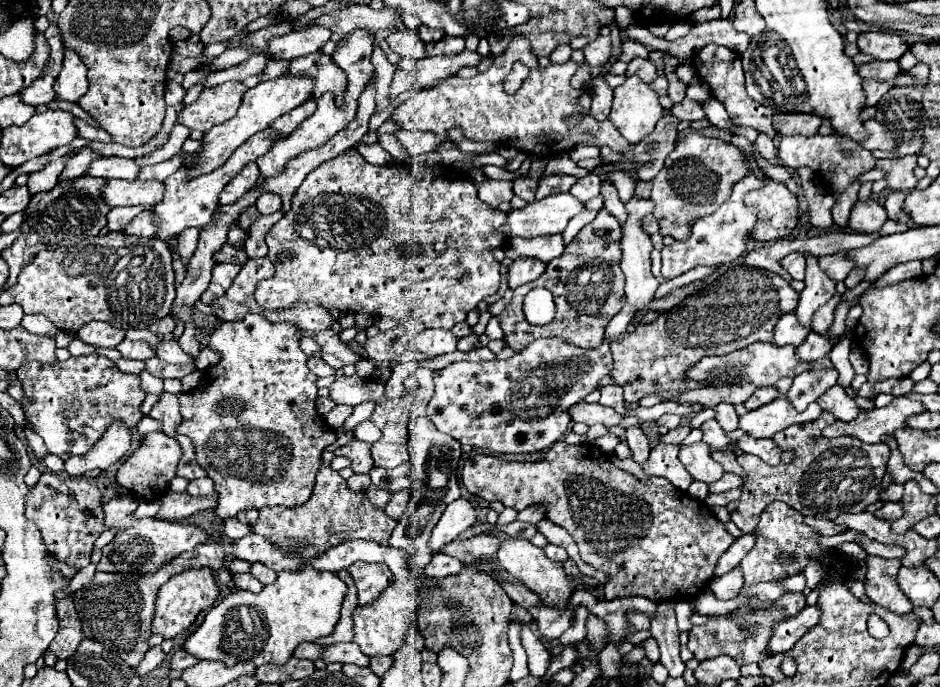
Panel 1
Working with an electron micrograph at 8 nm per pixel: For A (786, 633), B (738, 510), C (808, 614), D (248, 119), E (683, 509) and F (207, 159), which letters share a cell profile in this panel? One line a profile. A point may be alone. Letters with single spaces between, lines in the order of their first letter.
A C
B
D F
E

